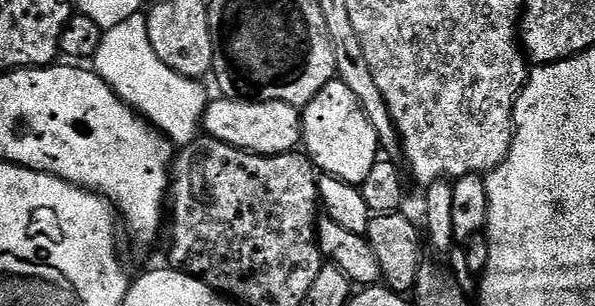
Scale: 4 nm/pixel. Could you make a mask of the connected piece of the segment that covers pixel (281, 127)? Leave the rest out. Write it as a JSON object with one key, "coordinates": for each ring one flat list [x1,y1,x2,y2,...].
{"coordinates":[[216,98,204,112,202,128,215,140,226,142,245,152,256,152,260,156,280,156,284,152,299,149,304,134,302,112,297,105,269,100,230,100]]}

